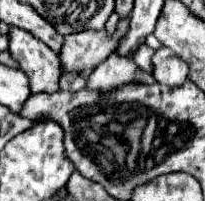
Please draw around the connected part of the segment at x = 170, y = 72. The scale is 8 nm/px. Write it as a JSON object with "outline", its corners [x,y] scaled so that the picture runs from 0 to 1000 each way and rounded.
{"outline":[[[776,234],[746,274],[746,383],[766,413],[854,433],[912,393],[912,313],[873,294],[824,234]]]}

